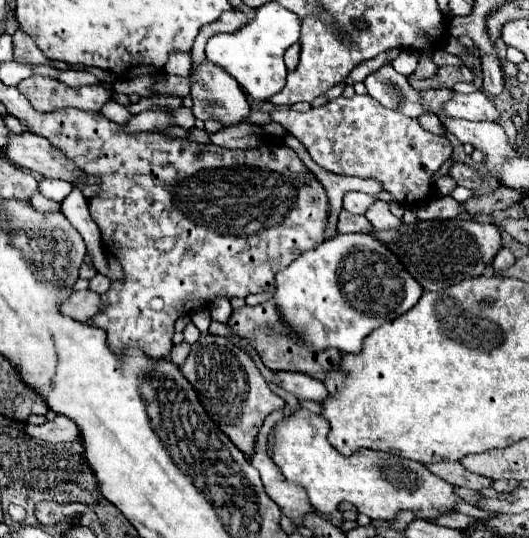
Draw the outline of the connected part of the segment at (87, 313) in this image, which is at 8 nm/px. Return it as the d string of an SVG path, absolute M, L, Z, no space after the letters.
M75 291L71 293L69 301L61 305L61 313L77 319L77 321L89 321L103 309L101 295L95 291Z

